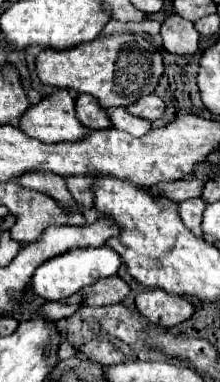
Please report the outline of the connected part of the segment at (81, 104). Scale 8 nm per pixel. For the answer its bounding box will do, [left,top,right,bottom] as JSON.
[75,95,111,129]

